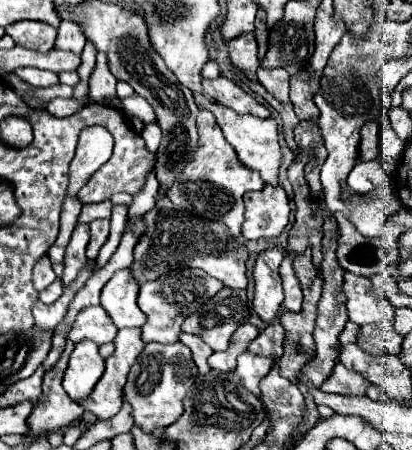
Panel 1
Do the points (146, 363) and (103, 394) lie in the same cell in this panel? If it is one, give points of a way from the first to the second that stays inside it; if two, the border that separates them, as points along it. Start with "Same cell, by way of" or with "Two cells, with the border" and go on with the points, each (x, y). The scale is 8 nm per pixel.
Two cells, with the border (124, 401), (124, 387), (127, 383), (131, 366), (135, 363), (137, 356), (145, 349), (146, 343)

